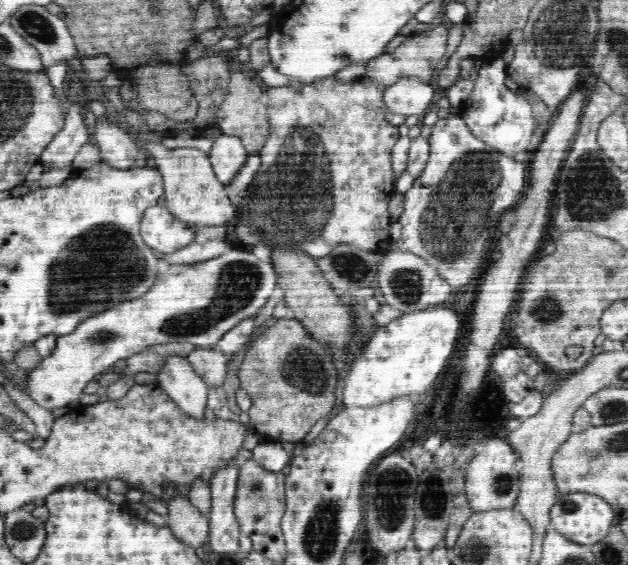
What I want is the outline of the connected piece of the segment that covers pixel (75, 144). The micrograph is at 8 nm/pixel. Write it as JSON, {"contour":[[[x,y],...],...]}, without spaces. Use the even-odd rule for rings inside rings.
{"contour":[[[73,102],[62,130],[55,134],[52,142],[46,146],[40,157],[42,165],[51,165],[51,169],[72,167],[83,145],[90,143],[88,127],[85,125],[83,108]]]}

